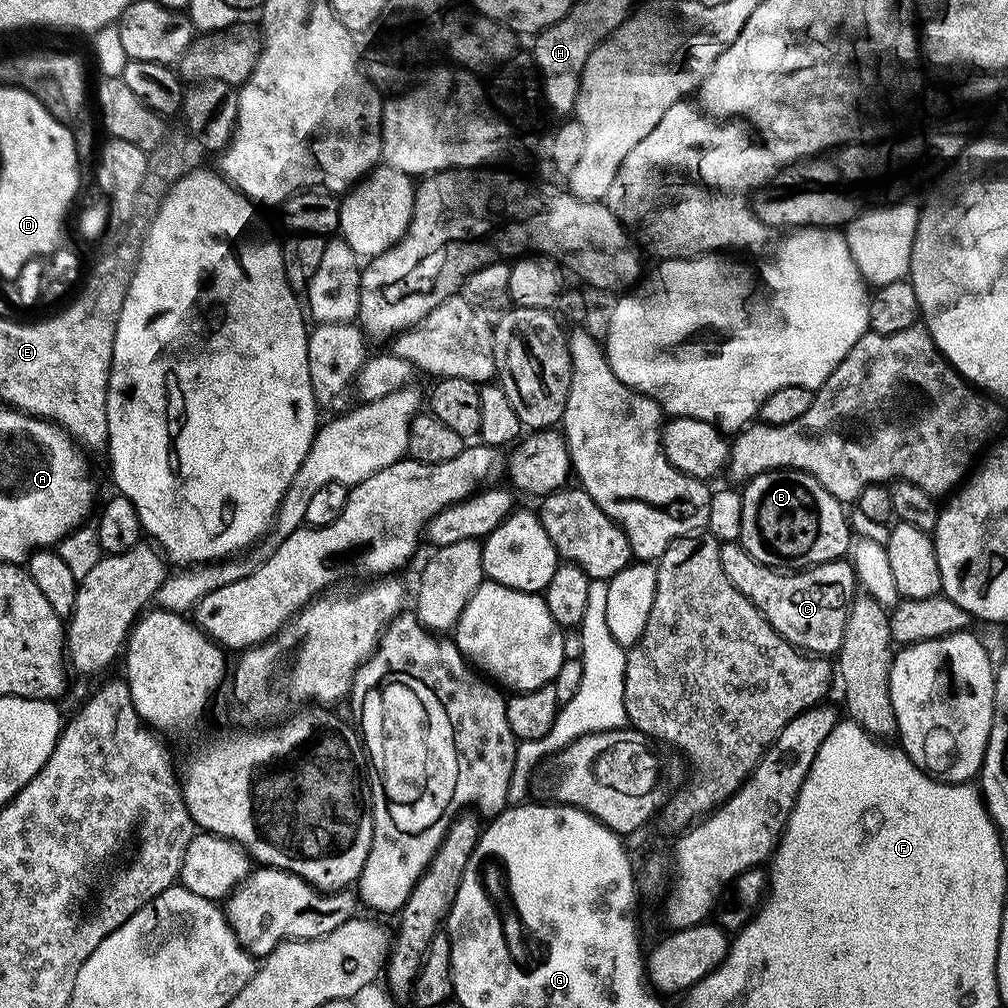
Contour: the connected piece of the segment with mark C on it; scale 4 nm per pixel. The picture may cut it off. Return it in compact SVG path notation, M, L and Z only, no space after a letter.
M724 542L720 545L720 561L726 578L730 578L736 589L746 594L750 602L754 602L754 606L768 619L770 626L774 626L774 630L782 634L782 638L786 638L805 654L832 658L839 653L844 641L848 609L852 607L852 601L858 592L856 569L847 559L828 560L825 564L813 564L800 570L804 572L792 572L789 576L783 576L782 573L775 572L775 567L761 564L739 542Z

